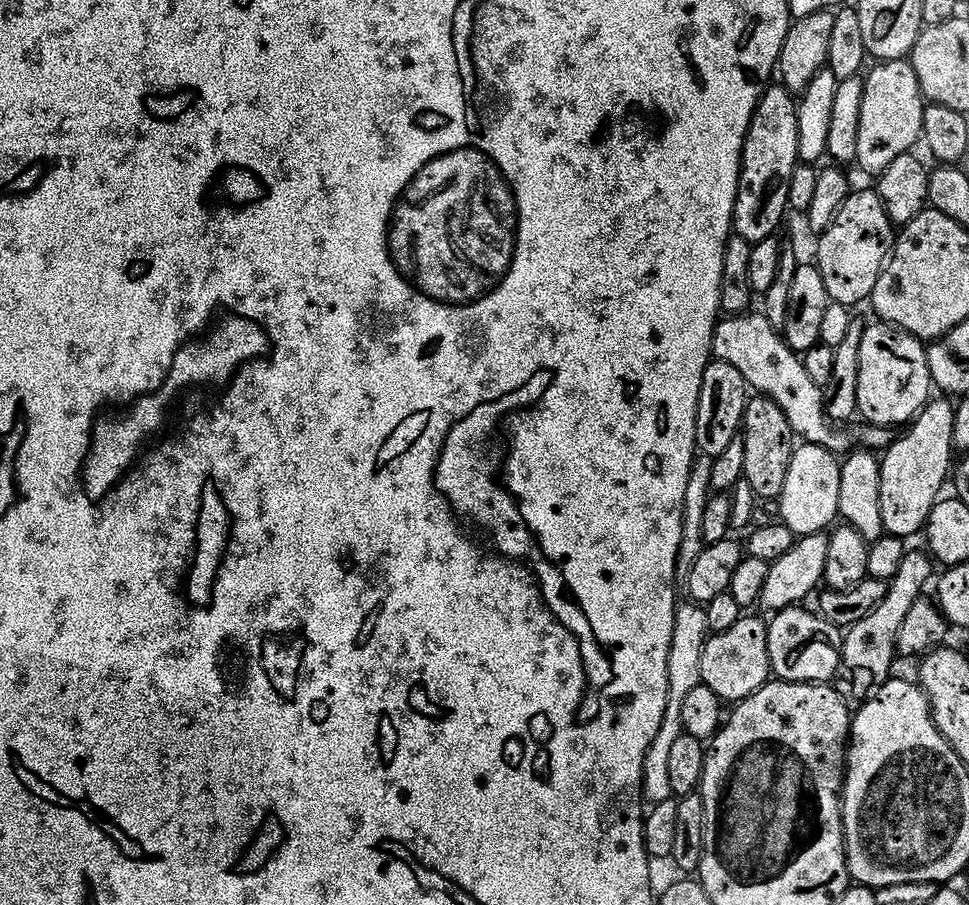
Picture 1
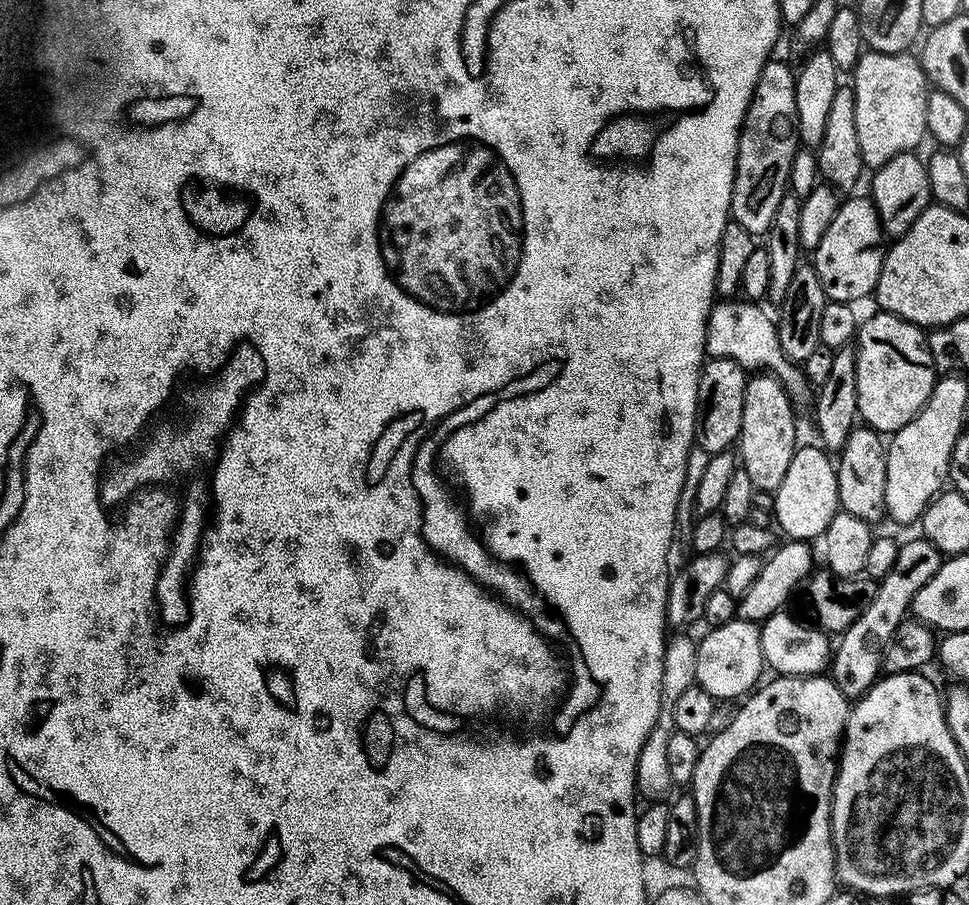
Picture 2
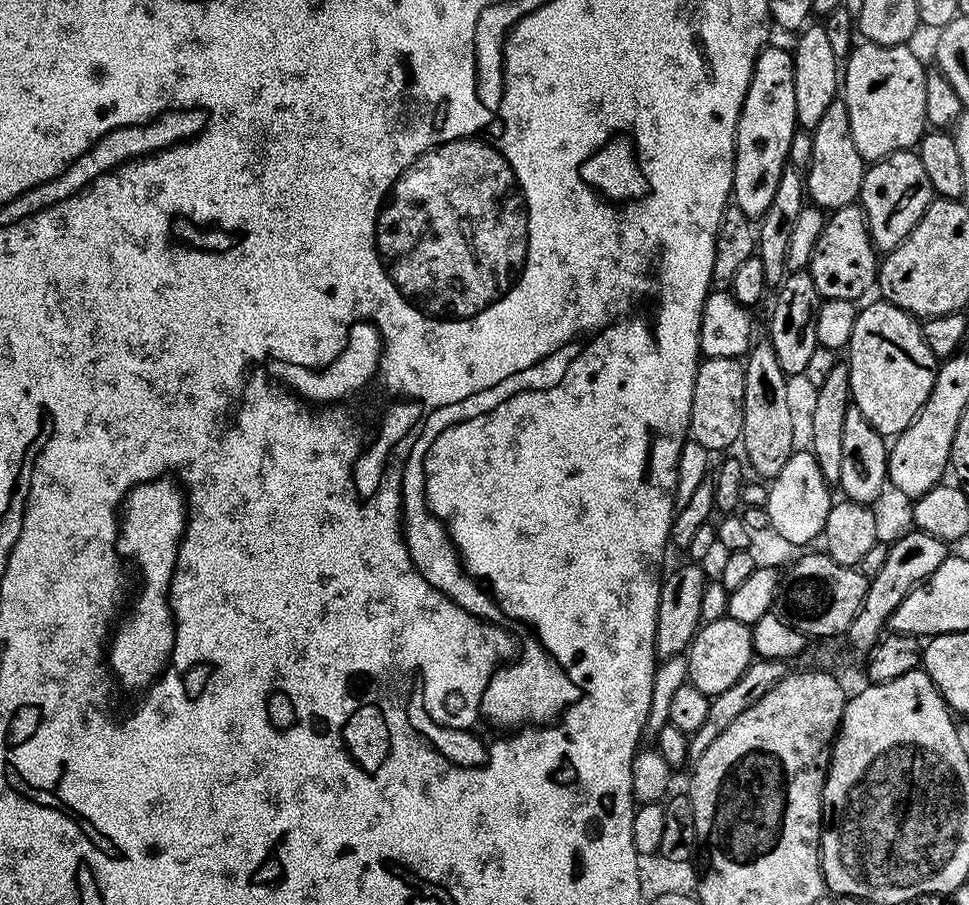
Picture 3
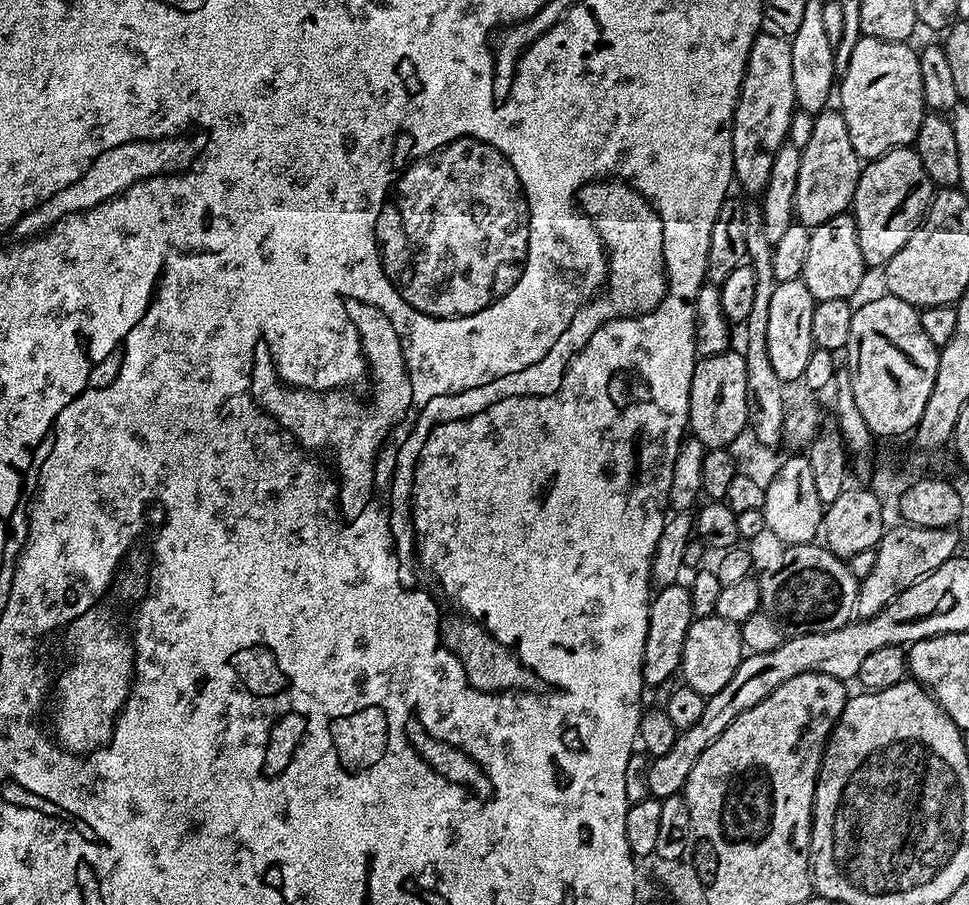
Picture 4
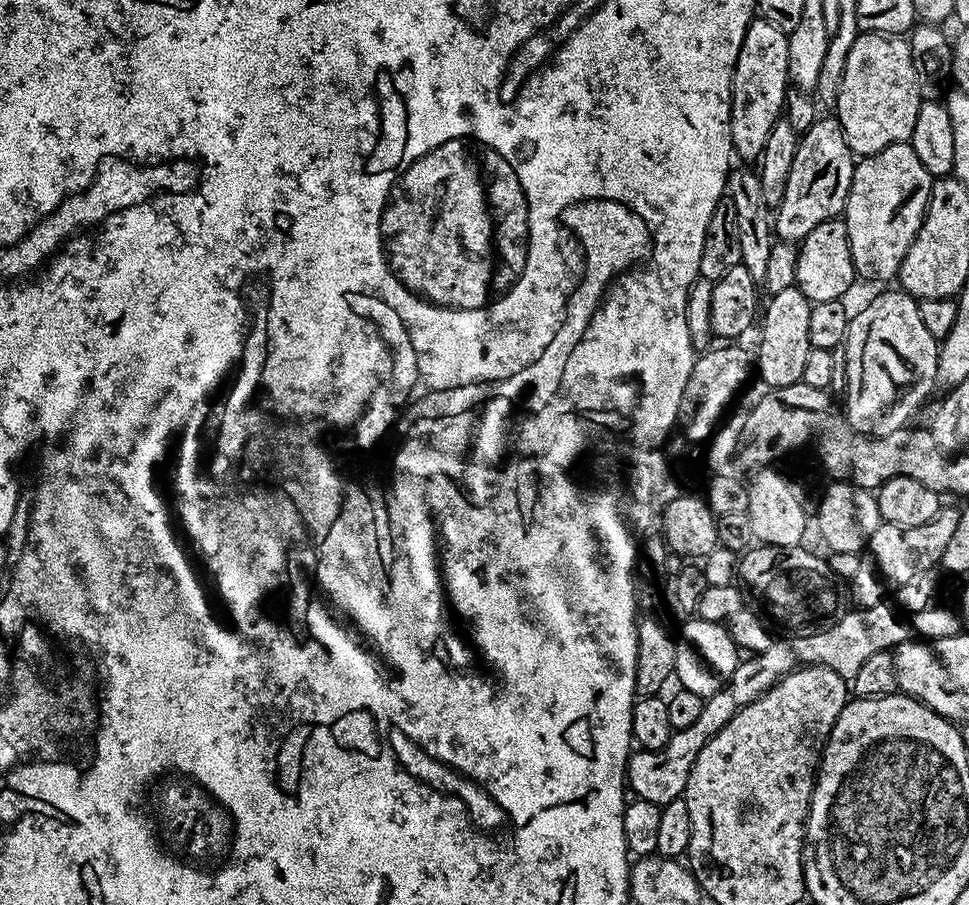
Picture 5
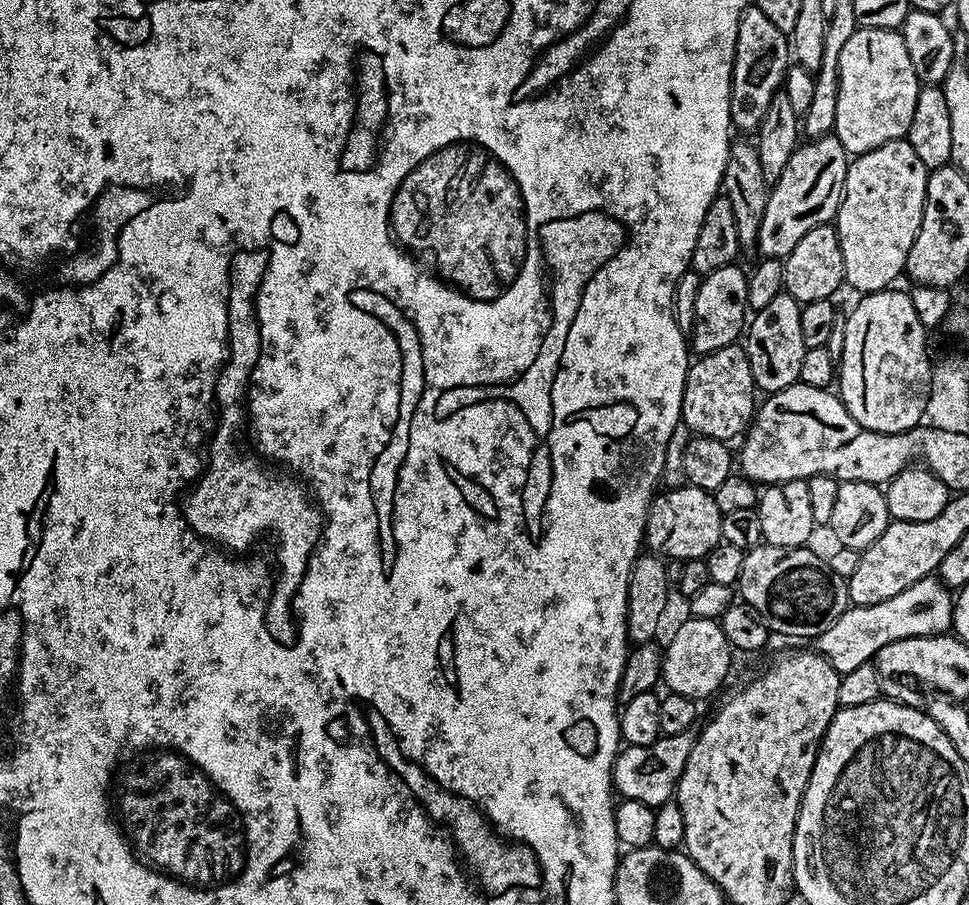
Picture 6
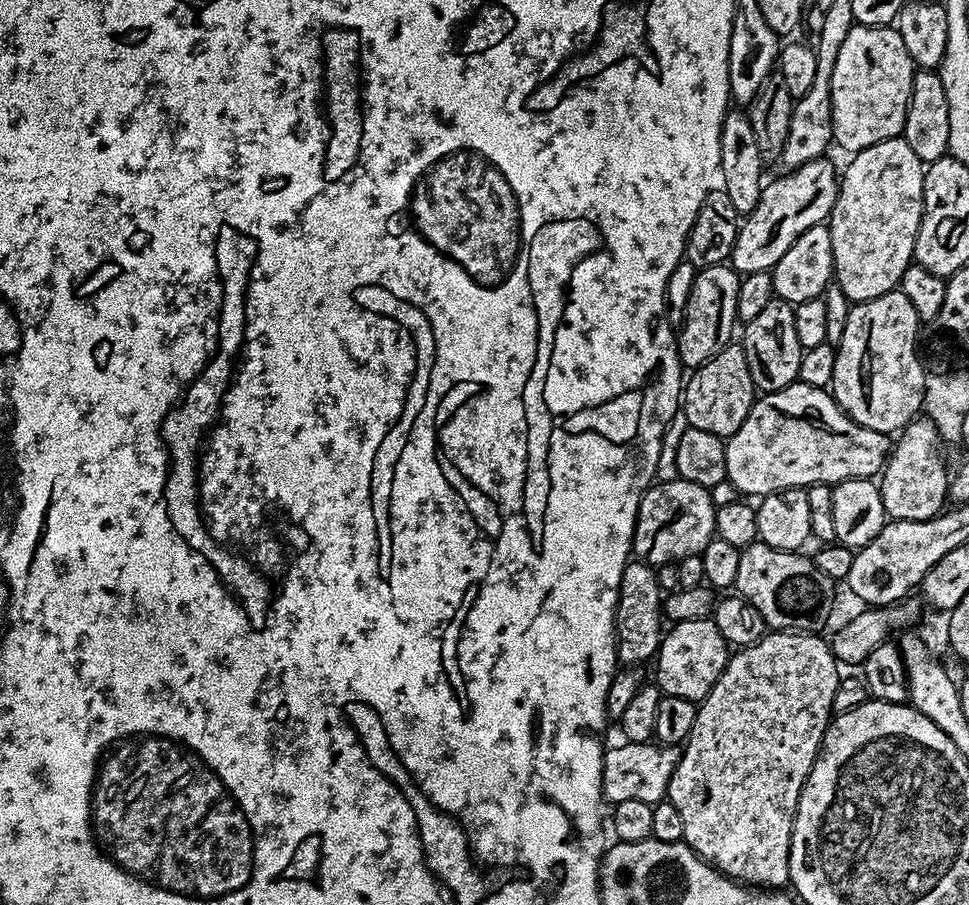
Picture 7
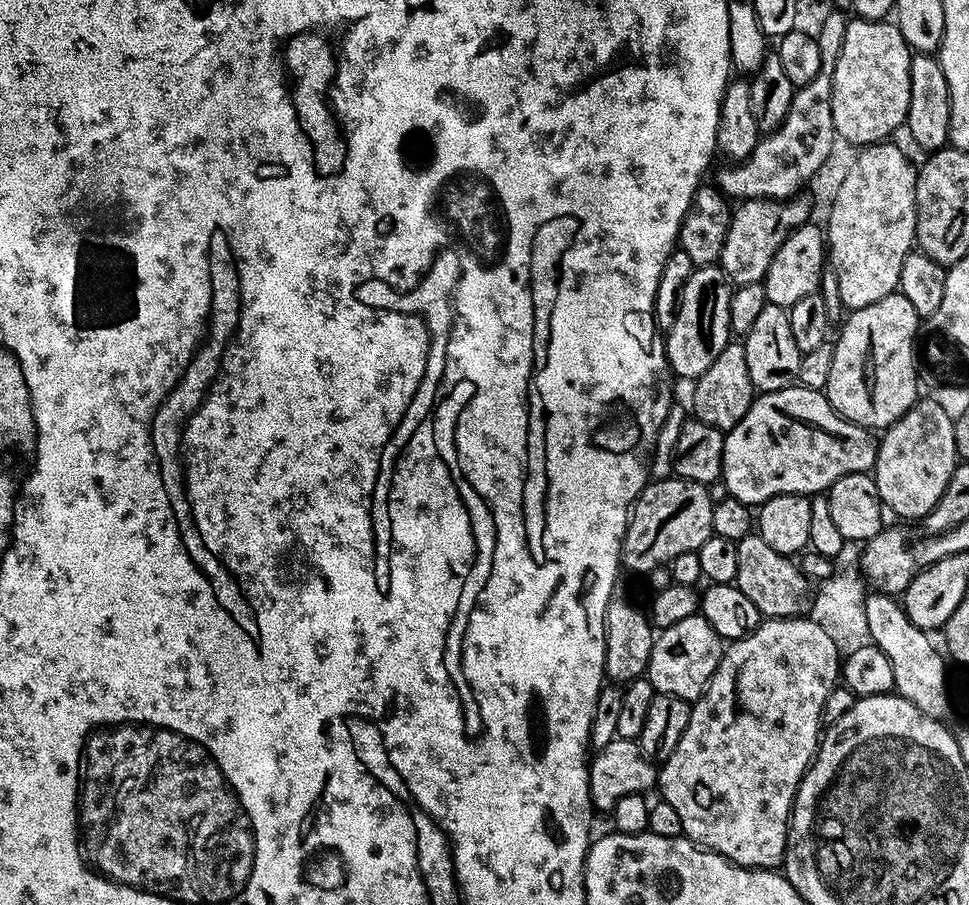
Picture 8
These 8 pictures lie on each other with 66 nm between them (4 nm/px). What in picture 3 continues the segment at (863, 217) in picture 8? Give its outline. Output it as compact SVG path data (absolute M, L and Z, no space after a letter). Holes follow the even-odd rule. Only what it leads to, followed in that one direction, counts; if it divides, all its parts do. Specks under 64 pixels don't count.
M905 150L867 165L858 203L864 209L873 244L877 249L891 250L908 237L910 230L914 230L914 226L920 221L922 214L926 214L933 199L930 178L922 167L919 151Z

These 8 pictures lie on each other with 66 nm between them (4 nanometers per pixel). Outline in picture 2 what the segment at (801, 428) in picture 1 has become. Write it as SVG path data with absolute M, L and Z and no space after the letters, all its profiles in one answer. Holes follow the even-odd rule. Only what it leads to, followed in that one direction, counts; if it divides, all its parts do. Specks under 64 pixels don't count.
M724 298L713 303L708 316L708 329L704 347L712 358L726 358L738 362L745 370L763 370L784 384L789 393L796 394L806 388L803 371L785 356L778 342L775 319L760 309L759 303L743 298Z

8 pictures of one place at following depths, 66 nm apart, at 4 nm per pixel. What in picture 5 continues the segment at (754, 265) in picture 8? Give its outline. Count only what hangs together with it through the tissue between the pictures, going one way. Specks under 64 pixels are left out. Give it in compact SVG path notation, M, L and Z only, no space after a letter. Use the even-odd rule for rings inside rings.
M828 114L828 116L821 115L817 118L813 125L810 126L800 137L800 145L798 146L798 154L794 154L794 166L790 166L790 178L786 180L786 194L782 194L782 202L774 209L774 232L781 240L789 242L799 242L803 240L806 234L810 234L810 230L814 230L814 226L818 226L818 222L826 222L827 220L837 219L843 213L846 206L846 198L850 194L850 182L854 178L854 170L856 169L856 160L854 153L850 150L850 146L846 142L846 134L842 130L839 120L835 115Z

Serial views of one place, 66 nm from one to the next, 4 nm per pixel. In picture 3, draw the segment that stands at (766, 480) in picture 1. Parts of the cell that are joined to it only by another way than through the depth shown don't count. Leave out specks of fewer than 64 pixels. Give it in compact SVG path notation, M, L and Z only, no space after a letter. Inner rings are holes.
M757 335L753 344L744 358L744 382L743 382L743 434L741 443L744 444L748 456L749 467L765 480L771 480L782 470L792 453L795 451L794 414L790 404L790 384L788 377L778 365L777 355L774 352L772 339L767 335Z

